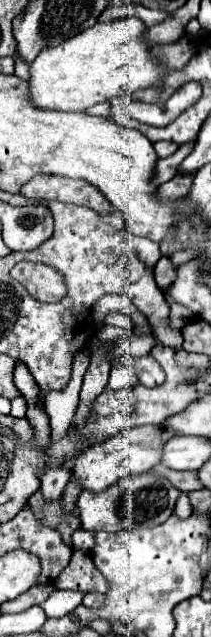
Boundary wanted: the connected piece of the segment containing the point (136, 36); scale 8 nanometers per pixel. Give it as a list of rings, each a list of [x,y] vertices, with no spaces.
[[[137,17],[95,23],[55,47],[45,47],[29,69],[29,101],[39,109],[85,111],[115,95],[161,85],[161,63],[153,61],[143,41],[145,25]]]

